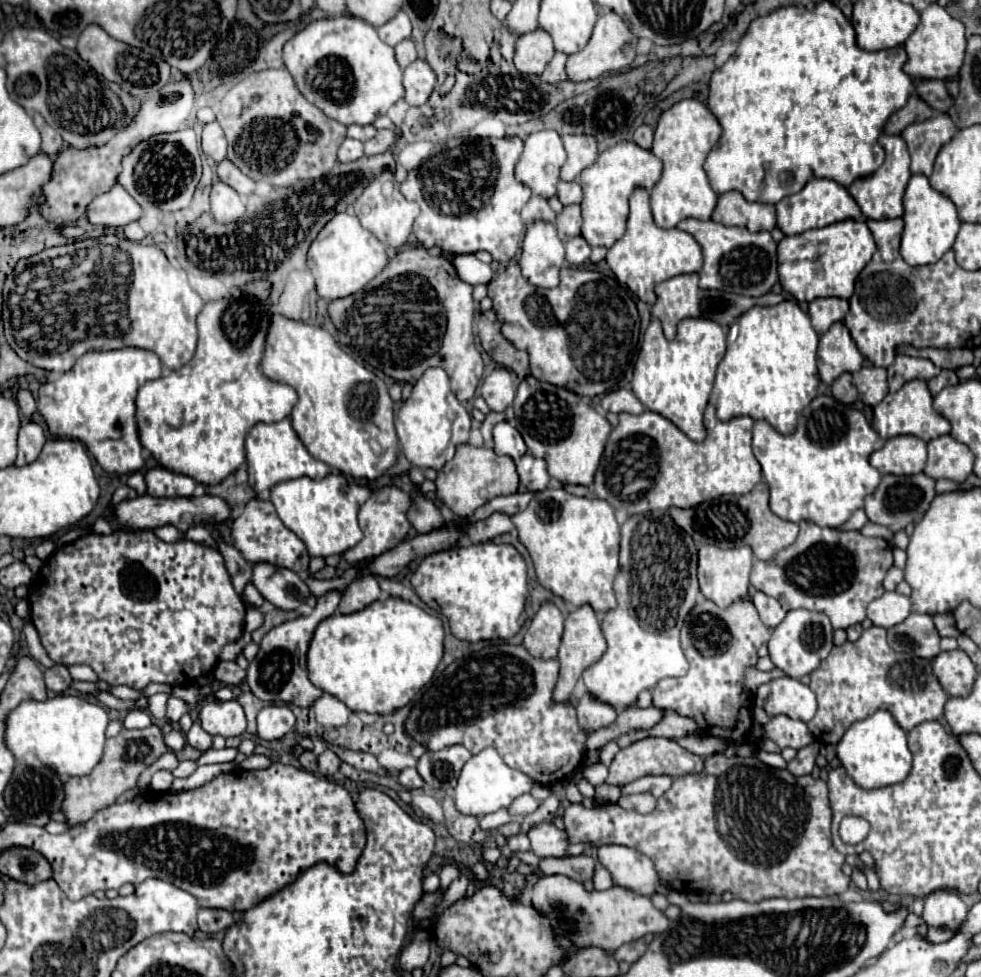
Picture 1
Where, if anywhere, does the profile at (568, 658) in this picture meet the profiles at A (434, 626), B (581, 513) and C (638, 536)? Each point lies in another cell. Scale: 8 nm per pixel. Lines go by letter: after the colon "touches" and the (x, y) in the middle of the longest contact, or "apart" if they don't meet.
A: apart
B: touches (590, 606)
C: touches (604, 651)

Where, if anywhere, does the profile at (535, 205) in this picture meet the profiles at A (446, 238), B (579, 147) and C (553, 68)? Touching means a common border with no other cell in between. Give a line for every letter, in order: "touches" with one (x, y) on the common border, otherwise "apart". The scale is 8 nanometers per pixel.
A: touches (522, 209)
B: apart
C: apart

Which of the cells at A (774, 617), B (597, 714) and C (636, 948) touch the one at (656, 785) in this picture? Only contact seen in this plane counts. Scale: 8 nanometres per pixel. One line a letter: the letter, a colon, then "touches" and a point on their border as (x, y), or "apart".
A: apart
B: apart
C: apart

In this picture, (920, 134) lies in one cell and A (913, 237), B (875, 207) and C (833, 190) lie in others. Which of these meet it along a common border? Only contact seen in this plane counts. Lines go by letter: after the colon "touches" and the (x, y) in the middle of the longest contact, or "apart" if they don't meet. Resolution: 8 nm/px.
A: touches (921, 174)
B: touches (907, 152)
C: apart

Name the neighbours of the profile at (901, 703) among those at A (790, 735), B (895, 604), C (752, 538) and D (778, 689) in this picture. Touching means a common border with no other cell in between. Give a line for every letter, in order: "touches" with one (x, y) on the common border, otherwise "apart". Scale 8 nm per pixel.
A: touches (811, 732)
B: touches (880, 626)
C: apart
D: touches (816, 702)

